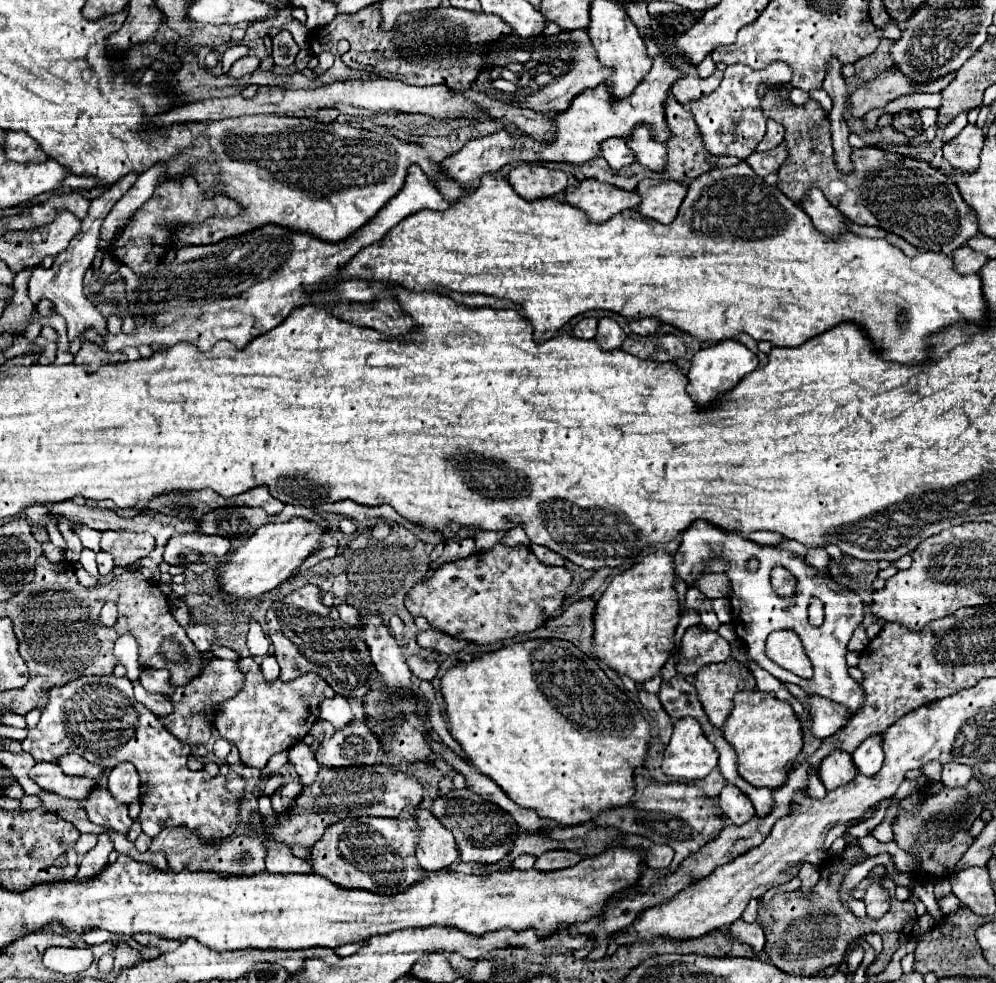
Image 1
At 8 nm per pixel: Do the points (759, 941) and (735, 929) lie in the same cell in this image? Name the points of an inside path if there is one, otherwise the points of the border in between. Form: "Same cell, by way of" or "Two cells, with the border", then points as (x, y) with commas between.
Same cell, by way of (746, 934)

